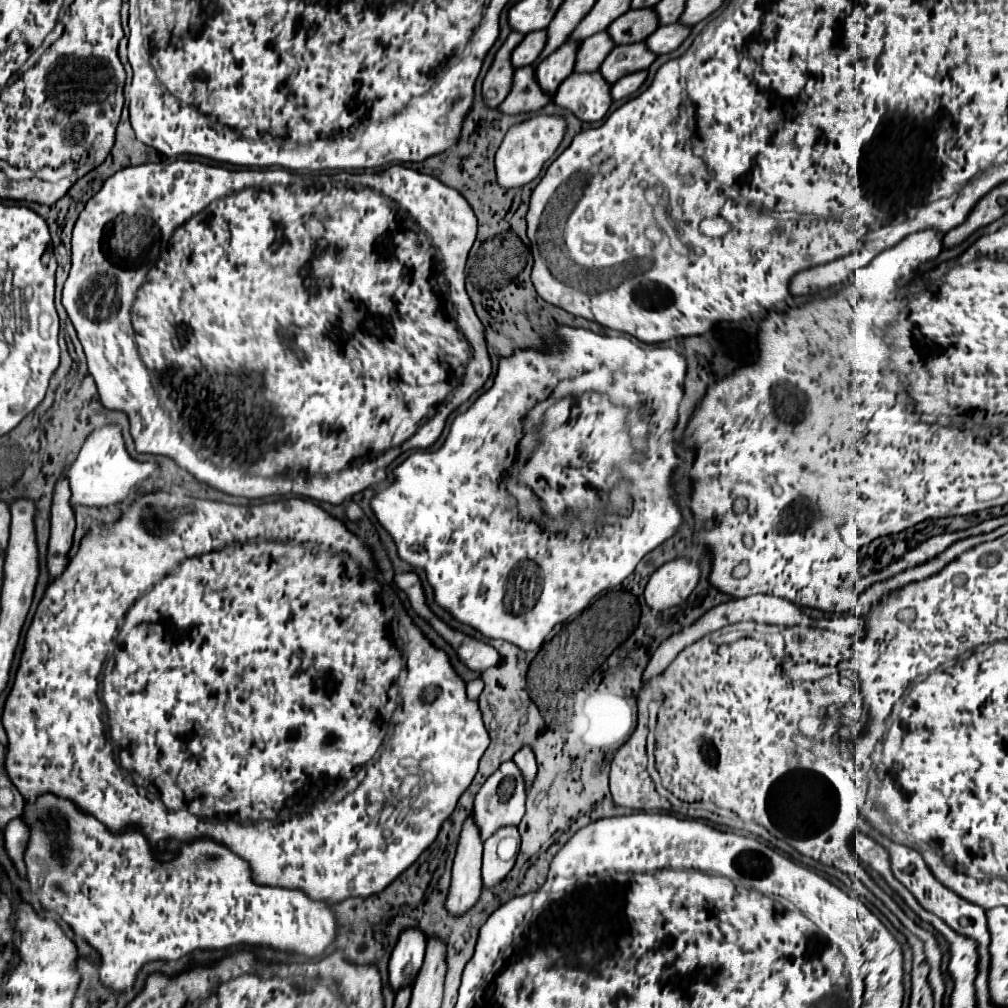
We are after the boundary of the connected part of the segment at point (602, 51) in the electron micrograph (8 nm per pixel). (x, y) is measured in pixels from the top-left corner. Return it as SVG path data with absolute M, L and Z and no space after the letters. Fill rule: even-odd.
M606 30L602 34L594 34L586 38L580 48L578 48L578 58L576 58L576 72L594 72L598 66L604 62L606 54L614 48L614 42L610 42L610 36Z

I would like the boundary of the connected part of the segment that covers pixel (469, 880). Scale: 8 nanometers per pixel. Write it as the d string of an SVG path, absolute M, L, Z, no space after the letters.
M470 814L470 818L462 824L462 834L456 846L452 886L446 900L446 908L450 914L464 914L478 902L482 890L480 864L482 838L478 834L478 826L474 826L474 816Z

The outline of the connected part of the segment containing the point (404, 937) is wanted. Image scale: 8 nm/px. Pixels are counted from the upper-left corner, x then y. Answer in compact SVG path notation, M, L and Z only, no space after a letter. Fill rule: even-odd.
M406 930L406 934L400 934L388 966L390 984L394 990L398 990L402 984L408 982L408 978L404 976L404 968L408 962L412 962L416 972L420 970L424 960L424 948L426 948L426 936L422 936L420 930Z

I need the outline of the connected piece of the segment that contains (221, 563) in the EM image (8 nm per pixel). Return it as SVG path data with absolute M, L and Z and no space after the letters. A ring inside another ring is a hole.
M158 490L158 492L150 492L150 494L144 494L144 496L140 496L140 498L136 498L136 500L134 500L134 502L132 502L132 504L130 504L130 506L124 506L124 510L122 510L122 516L120 516L120 518L118 518L118 520L116 520L116 522L114 522L114 524L110 524L110 526L94 526L94 530L90 530L90 534L84 534L84 538L82 538L82 542L80 542L80 548L78 548L78 552L76 552L76 556L72 556L72 558L70 558L70 562L68 562L68 566L66 566L66 570L64 570L64 572L62 572L62 574L60 574L60 576L58 576L58 578L54 578L54 580L52 580L52 582L50 582L50 584L48 584L48 588L46 588L46 592L44 592L44 598L42 598L42 600L40 600L40 604L38 604L38 610L36 610L36 614L34 614L34 620L32 620L32 624L30 624L30 628L28 628L28 632L26 632L26 642L24 642L24 650L22 650L22 656L20 656L20 666L18 666L18 670L16 670L16 678L14 678L14 684L12 684L12 690L10 690L10 694L8 694L8 698L6 698L6 702L4 702L4 714L2 714L2 718L4 718L4 730L6 730L6 734L8 734L8 752L6 752L6 770L8 770L8 776L10 776L10 780L12 780L12 784L14 784L14 786L16 786L16 788L18 788L18 790L20 790L20 794L22 794L22 796L24 796L24 800L26 800L26 802L34 802L34 798L38 798L38 794L48 794L48 792L50 792L50 794L58 794L58 798L70 798L70 800L72 800L72 802L74 802L74 804L78 804L78 810L86 810L86 814L94 814L94 816L96 816L96 818L98 818L98 820L100 820L100 822L102 822L102 824L104 824L104 826L106 826L106 828L108 828L108 830L126 830L126 826L142 826L142 834L146 834L146 838L150 838L150 844L152 844L152 846L158 846L158 842L162 842L162 840L176 840L176 842L194 842L194 838L214 838L214 842L222 842L222 844L224 844L224 846L226 846L226 848L228 848L228 850L232 850L232 852L234 852L234 854L238 854L238 856L242 856L242 860L246 860L246 862L248 862L248 864L250 864L250 870L252 870L252 874L254 874L254 882L258 882L258 884L260 884L260 886L266 886L266 884L268 884L268 886L282 886L282 888L300 888L300 890L302 890L302 892L306 892L306 896L310 896L310 898L314 898L314 900L320 900L320 902L334 902L334 904L336 904L336 902L342 902L342 900L346 900L346 898L350 898L350 896L360 896L360 898L366 898L366 896L370 896L370 894L376 894L376 892L382 892L382 890L384 890L384 888L386 888L386 886L388 886L388 884L390 884L390 882L392 882L392 880L394 880L394 878L398 878L398 874L402 874L402 870L406 870L406 868L408 868L408 866L410 866L410 864L412 864L412 862L414 862L414 860L416 860L416 858L418 858L418 856L420 856L420 854L422 854L422 852L424 852L424 850L426 850L426 848L428 848L428 846L430 846L430 844L432 844L432 842L434 842L434 838L436 838L436 836L438 836L438 830L440 830L440 828L442 828L442 822L444 822L444 820L446 820L446 818L448 818L448 816L450 816L450 814L452 814L452 812L454 812L454 806L456 806L456 804L458 804L458 798L460 798L460 796L462 796L462 792L464 792L464 790L466 790L466 788L468 788L468 786L470 786L470 782L472 782L472 778L474 778L474 774L476 774L476 770L478 770L478 762L480 762L480 758L482 758L482 754L484 754L484 750L486 750L486 748L488 748L488 744L490 744L490 738L488 738L488 732L486 732L486 728L484 728L484 722L482 722L482 712L480 712L480 708L478 708L478 702L474 702L474 700L468 700L468 696L466 696L466 684L464 684L464 680L462 680L462 678L460 678L460 676L458 676L458 674L456 674L456 670L454 670L454 668L452 668L452 664L450 664L450 658L448 658L448 654L446 654L446 652L444 652L444 650L440 650L440 648L436 648L436 646L434 646L434 644L432 644L432 642L430 642L430 640L428 640L428 638L426 638L426 636L424 636L424 634L422 634L422 632L420 632L420 628L418 628L418 626L416 626L416 625L415 625L415 624L414 624L414 623L413 623L413 621L412 621L412 619L411 619L411 618L410 618L410 617L409 617L409 616L408 616L408 614L407 614L407 613L406 613L406 611L405 611L405 609L404 609L404 607L403 607L403 606L402 606L402 603L401 603L401 601L400 601L400 599L399 599L399 598L398 598L398 597L397 597L397 598L396 598L396 599L395 599L395 600L394 600L394 598L392 598L392 590L388 590L388 586L384 586L384 582L382 582L382 580L378 580L378 578L380 578L380 576L378 576L378 566L374 566L374 554L372 554L372 550L370 550L370 546L366 546L366 544L364 544L364 542L362 542L362 540L360 540L360 538L358 538L358 536L356 536L356 534L352 534L352 532L350 532L350 530L348 530L348 528L346 528L346 526L344 526L344 522L342 522L342 520L338 520L338 518L334 518L334 516L330 516L330 514L328 514L328 512L326 512L326 510L322 510L322 508L320 508L320 506L316 506L316 504L312 504L312 502L308 502L308 500L300 500L300 498L290 498L290 500L278 500L278 502L266 502L266 504L256 504L256 506L234 506L234 504L224 504L224 502L214 502L214 500L198 500L198 498L192 498L192 496L178 496L178 494L170 494L170 492L164 492L164 490ZM402 656L404 656L404 660L406 660L406 668L408 668L408 676L406 676L406 684L404 684L404 686L402 686L402 690L400 690L400 684L398 684L398 682L396 682L396 680L398 680L398 678L400 678L400 672L402 672L402 668L404 668L404 660L402 660ZM102 666L104 666L104 678L102 678L102 690L100 690L100 692L102 692L102 700L100 700L100 694L98 694L98 680L100 680L100 674L102 674ZM104 708L106 708L106 726L108 726L108 730L110 730L110 738L108 738L108 734L106 734L106 726L104 726ZM390 724L392 724L392 726L394 726L394 736L392 736L392 738L390 738L390 740L388 740L388 746L386 746L386 750L384 750L384 754L382 754L382 758L380 758L380 762L376 762L376 764L374 764L374 766L368 766L368 770L366 770L366 778L364 778L364 780L362 780L362 784L360 784L360 786L358 786L358 788L356 788L356 790L354 790L354 792L352 792L352 794L348 794L348 796L344 796L344 800L342 800L342 802L334 802L334 800L332 800L332 796L334 796L334 792L336 792L336 786L338 786L338 782L340 782L340 780L348 780L348 778L350 778L350 776L352 776L352 770L354 770L354 774L356 774L356 772L358 772L358 768L362 768L362 766L366 766L366 764L368 764L368 762L370 762L370 760L372 760L372 758L374 758L374 754L376 754L376 752L378 752L378 748L380 748L380 746L382 746L382 742L384 742L384 736L386 736L386 728L388 728L388 726L390 726ZM122 768L124 768L124 770L126 770L126 772L128 772L128 774L130 774L130 778L132 778L132 780L128 780L128 778L126 778L126 776L124 776L124 774L122 774L122 772L124 772L124 770L122 770ZM406 774L418 774L418 776L420 776L420 786L422 786L422 788L420 788L420 794L418 794L418 796L416 796L416 800L414 800L414 802L412 802L412 804L410 804L410 810L406 810L406 814L404 814L404 818L402 818L402 816L400 816L400 810L396 810L396 812L394 812L394 814L392 814L392 816L390 816L390 820L388 820L388 822L386 822L386 826L380 826L380 824L378 824L378 820L380 820L380 818L378 818L378 816L376 816L376 818L372 818L372 820L370 820L370 818L368 818L368 814L366 814L366 808L368 808L368 806L370 806L370 804L372 804L372 802L390 802L390 800L392 800L392 796L394 796L394 792L396 792L396 790L398 790L398 788L400 788L400 784L402 784L402 778L404 778L404 776L406 776Z

